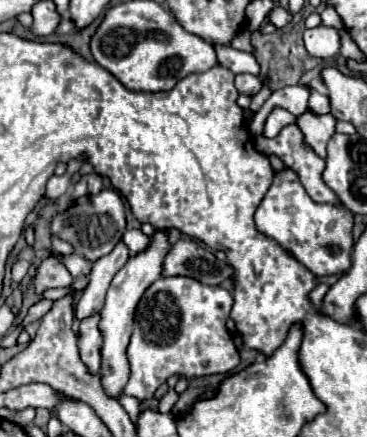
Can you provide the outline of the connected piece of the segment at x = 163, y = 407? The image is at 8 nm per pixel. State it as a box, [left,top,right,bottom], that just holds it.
[157,388,179,413]

